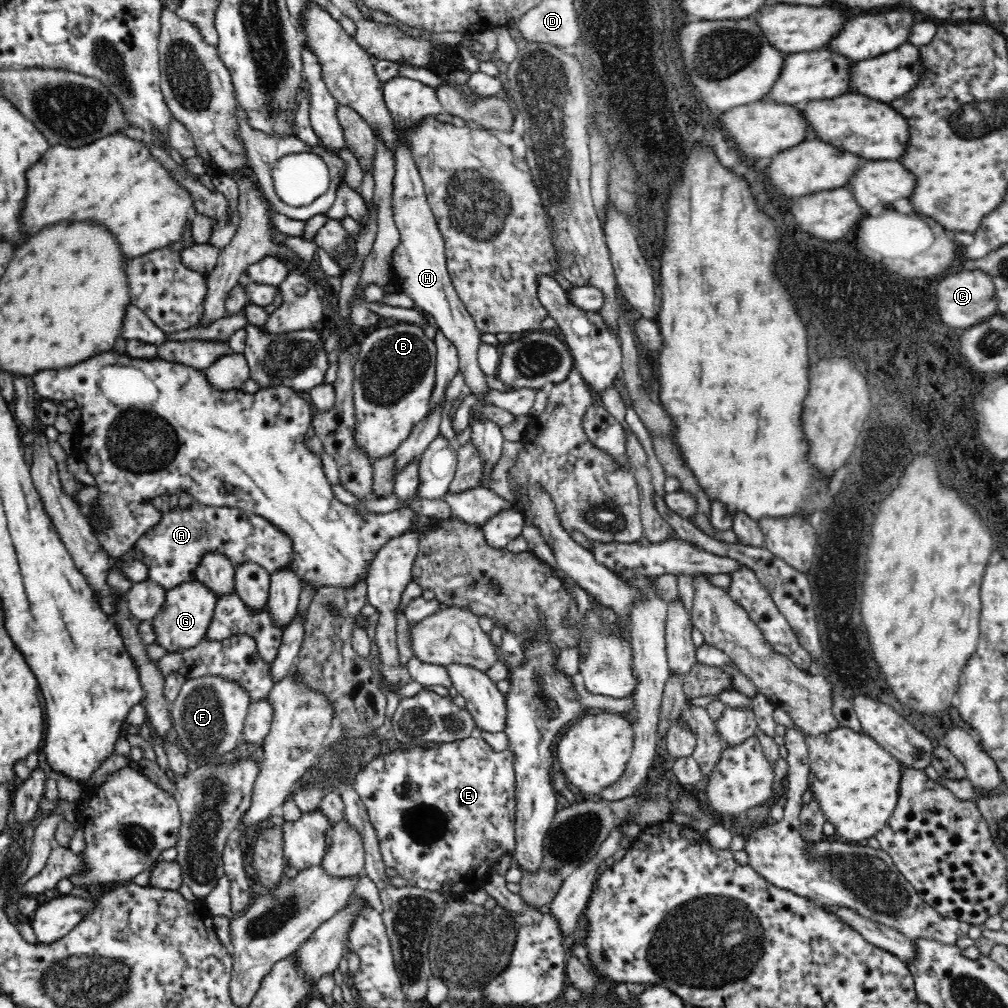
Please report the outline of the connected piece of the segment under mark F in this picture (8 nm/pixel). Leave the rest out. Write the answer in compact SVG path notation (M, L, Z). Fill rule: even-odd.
M220 677L188 679L170 709L173 738L198 767L211 766L240 746L250 704L248 693L234 681Z

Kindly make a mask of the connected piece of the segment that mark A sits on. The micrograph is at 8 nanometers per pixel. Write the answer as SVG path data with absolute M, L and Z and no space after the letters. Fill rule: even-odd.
M194 499L192 504L181 508L163 508L161 518L144 536L140 536L132 549L133 560L146 566L146 579L164 587L164 591L185 582L192 582L194 572L202 557L208 553L220 553L235 567L244 563L256 563L274 574L290 562L292 543L270 521L239 509L202 505Z

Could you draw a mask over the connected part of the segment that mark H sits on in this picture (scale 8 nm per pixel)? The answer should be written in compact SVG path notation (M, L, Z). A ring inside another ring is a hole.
M402 143L395 152L393 182L393 219L399 229L401 242L393 253L392 271L400 275L400 279L404 281L401 284L404 287L404 293L419 305L423 313L434 317L439 330L452 341L458 351L459 373L465 379L466 391L476 395L476 399L481 402L491 390L487 385L487 376L480 369L478 361L478 349L482 344L480 335L483 332L476 328L474 319L467 312L452 285L445 258L445 241L428 204L422 182L420 173L414 165L414 159L410 155L410 149L406 147L406 143Z

